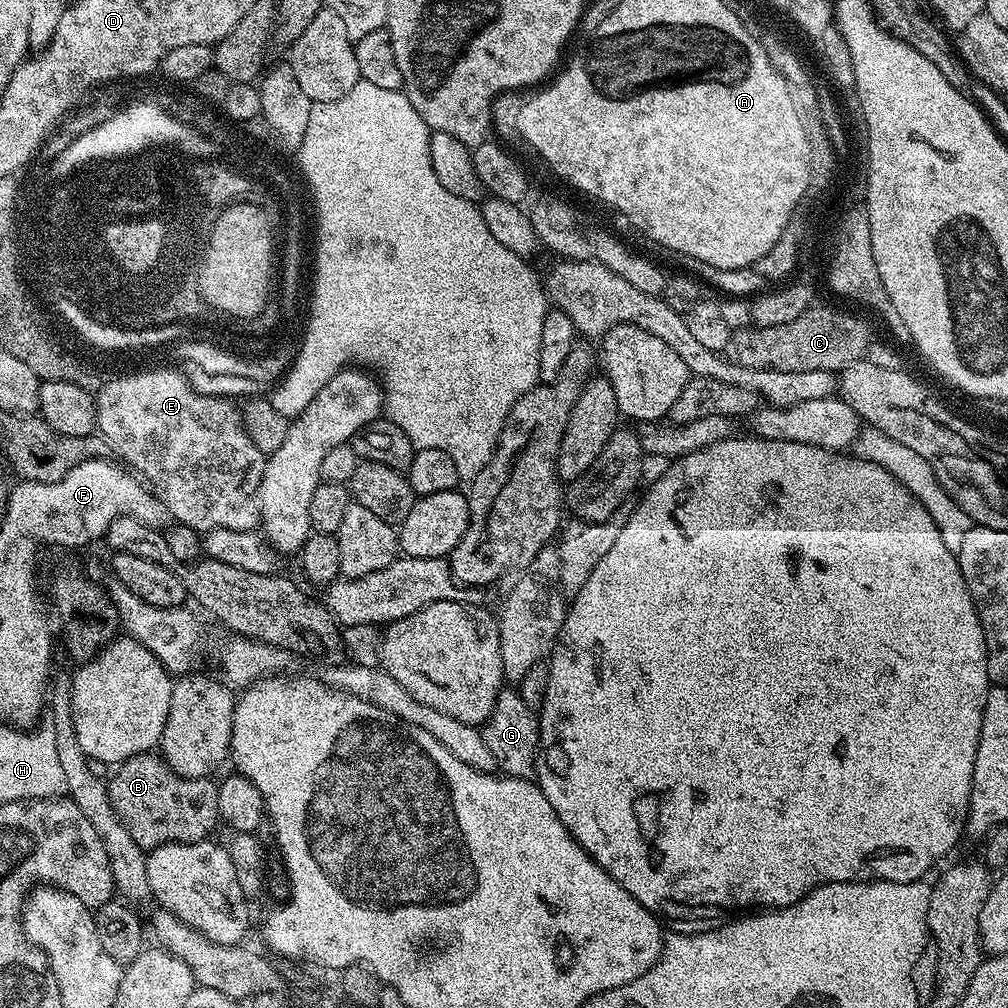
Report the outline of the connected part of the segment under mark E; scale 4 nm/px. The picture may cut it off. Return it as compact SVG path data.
M172 366L152 368L149 376L133 376L129 372L113 375L112 378L113 380L105 379L95 393L99 435L103 436L105 445L111 451L113 448L121 456L119 459L125 465L131 466L143 477L171 519L177 525L190 527L199 534L219 528L247 532L259 529L258 497L266 455L258 450L245 428L237 401L198 393L184 372Z

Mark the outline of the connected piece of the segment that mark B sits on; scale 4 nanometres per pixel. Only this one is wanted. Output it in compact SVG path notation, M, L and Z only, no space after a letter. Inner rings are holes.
M155 751L131 756L111 773L108 800L138 846L151 850L163 844L189 844L213 835L220 820L218 784L212 778L182 778Z

